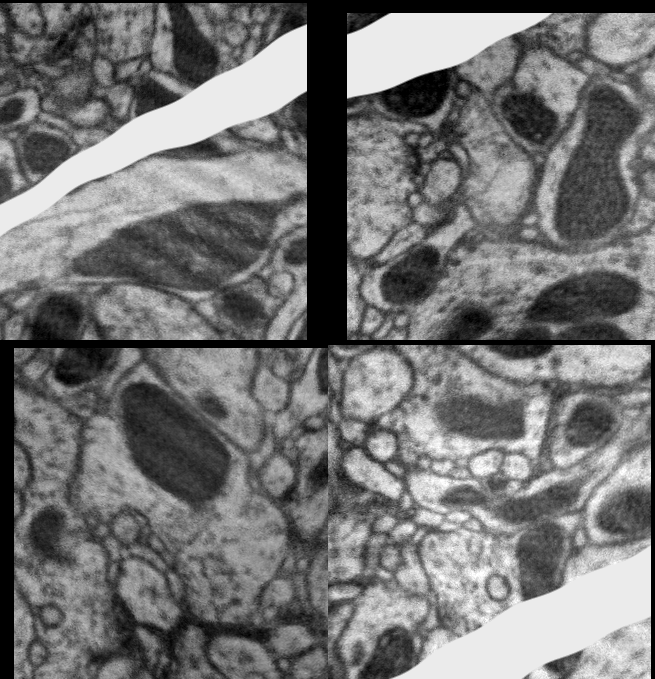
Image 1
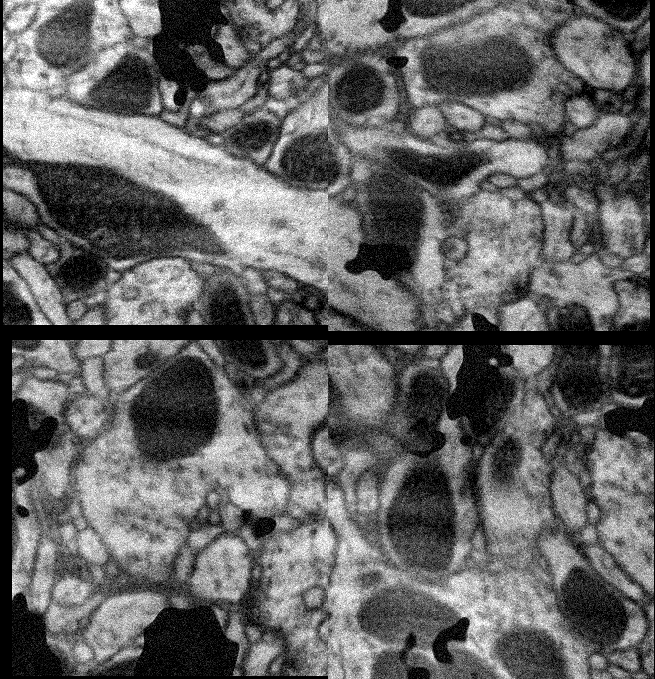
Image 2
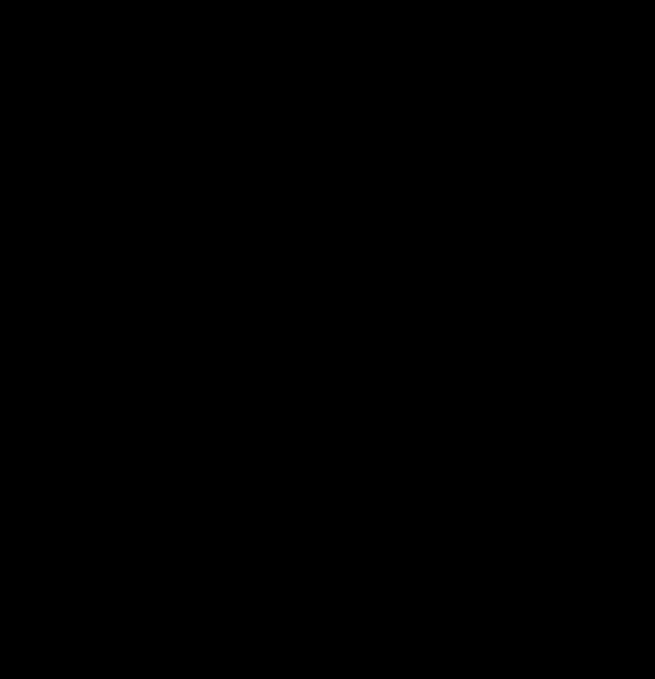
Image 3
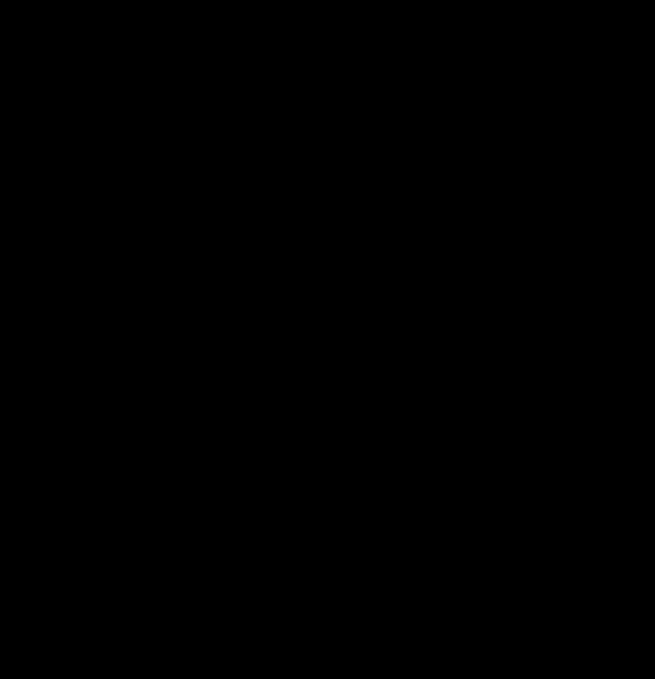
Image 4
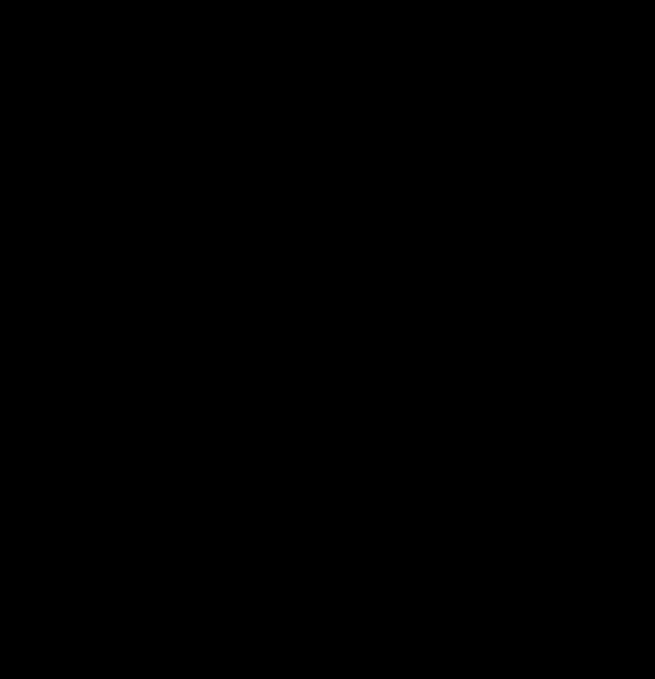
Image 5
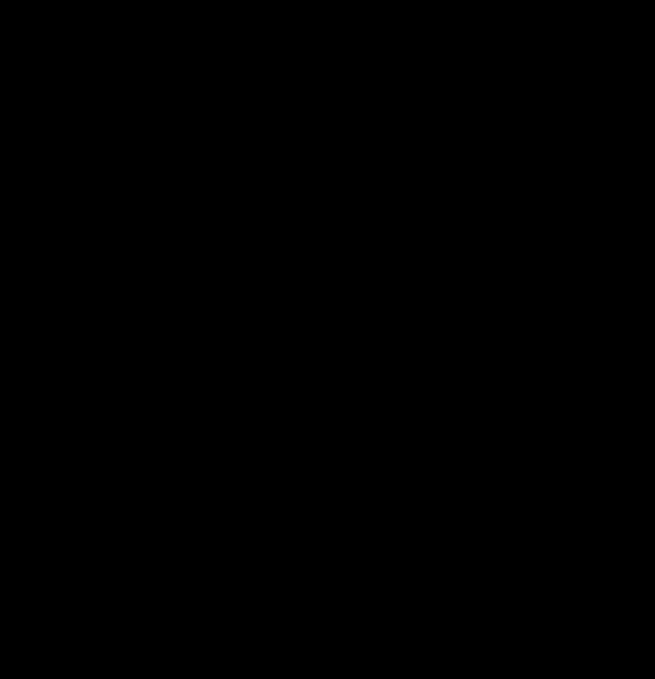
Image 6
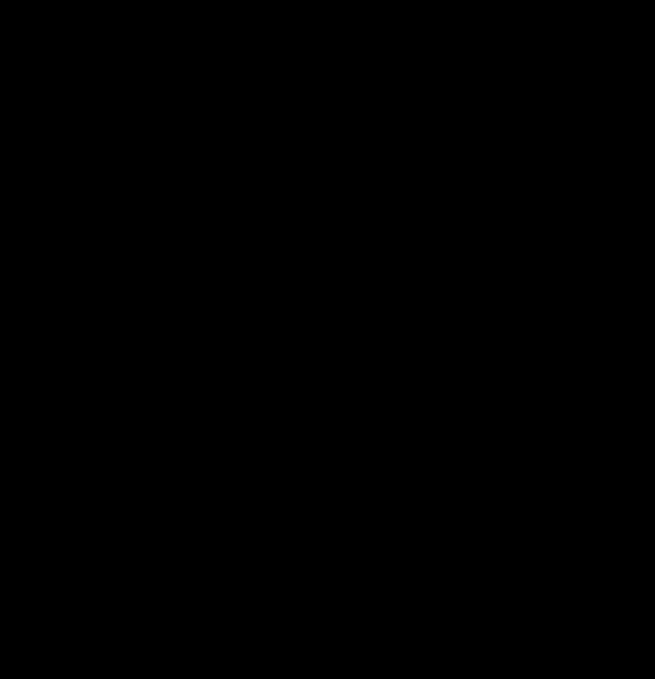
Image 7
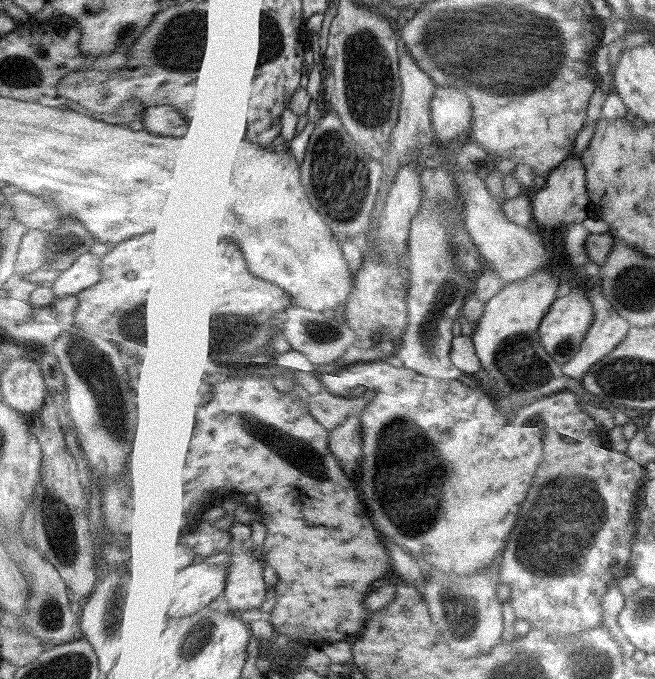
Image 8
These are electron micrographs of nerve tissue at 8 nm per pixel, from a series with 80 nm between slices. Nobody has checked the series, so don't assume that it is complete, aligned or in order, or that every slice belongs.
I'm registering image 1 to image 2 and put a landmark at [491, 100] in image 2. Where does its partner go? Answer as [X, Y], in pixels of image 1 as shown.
[460, 445]

